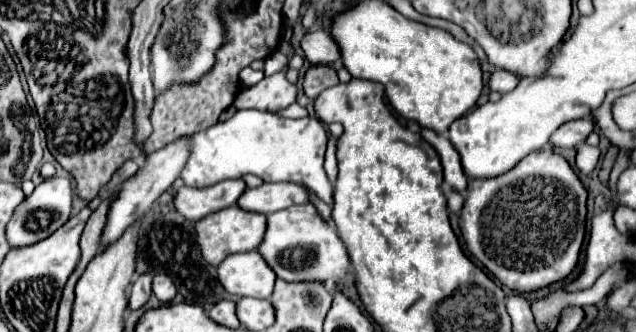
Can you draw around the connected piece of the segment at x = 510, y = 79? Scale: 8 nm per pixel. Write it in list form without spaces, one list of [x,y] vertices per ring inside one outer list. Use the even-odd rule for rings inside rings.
[[[493,70],[489,80],[487,80],[487,88],[495,90],[495,92],[509,92],[513,90],[513,86],[517,86],[519,78],[507,70]]]

